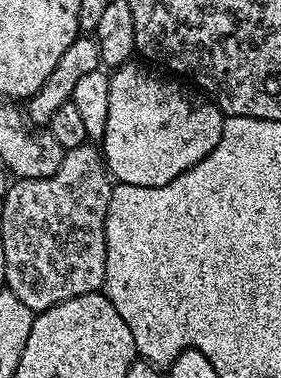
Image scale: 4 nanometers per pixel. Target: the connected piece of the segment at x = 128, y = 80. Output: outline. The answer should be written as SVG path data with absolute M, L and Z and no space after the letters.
M138 62L124 63L123 66L116 67L110 72L111 84L107 94L107 120L101 140L101 154L108 172L118 182L156 187L173 181L173 177L181 177L181 173L185 173L193 165L197 165L197 161L213 153L213 145L221 141L225 116L216 103L196 93L190 86L174 78L162 79L161 76L154 75L150 71L152 70L150 66Z

